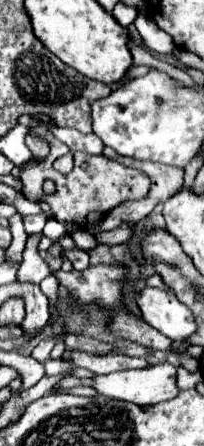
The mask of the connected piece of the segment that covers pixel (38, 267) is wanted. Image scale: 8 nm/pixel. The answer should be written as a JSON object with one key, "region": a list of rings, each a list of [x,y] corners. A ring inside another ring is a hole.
{"region":[[[42,232],[28,236],[26,248],[24,248],[24,260],[22,260],[20,270],[18,270],[18,282],[40,284],[46,276],[52,274],[50,268],[48,268],[48,264],[38,254],[38,242],[40,242],[40,238],[42,238]]]}

